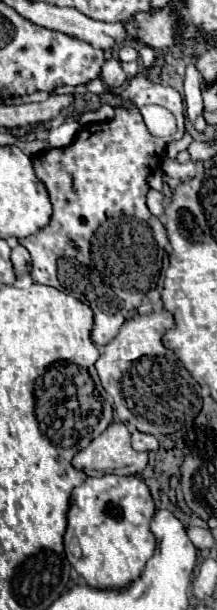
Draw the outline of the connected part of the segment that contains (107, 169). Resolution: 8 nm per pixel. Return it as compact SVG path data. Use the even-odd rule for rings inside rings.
M142 74L134 76L134 78L130 80L128 88L126 88L122 94L110 94L110 92L102 94L102 102L104 102L104 104L112 104L112 106L116 108L116 116L114 116L112 120L108 120L108 122L96 122L96 124L86 124L86 126L78 132L76 140L74 140L70 146L66 146L66 148L52 148L52 150L46 150L44 154L40 154L40 156L34 158L34 170L36 170L38 178L40 178L40 180L46 184L46 188L48 188L54 214L52 214L52 220L50 220L48 226L44 226L44 228L42 228L40 232L36 232L34 236L28 236L28 238L22 238L22 240L20 240L20 244L26 246L28 252L30 252L30 256L32 256L32 280L34 280L34 282L46 284L46 286L52 286L52 288L58 288L58 290L62 290L62 292L66 292L66 294L78 298L80 302L86 302L86 304L92 308L92 312L94 312L94 326L92 326L90 338L92 338L92 342L94 342L96 346L108 344L108 342L118 334L120 326L122 326L128 318L134 316L136 308L144 302L144 296L146 296L146 292L150 290L150 284L156 282L156 278L158 278L158 274L160 274L162 256L164 256L164 246L166 246L168 238L166 238L166 230L164 230L162 222L160 222L154 214L150 214L150 210L148 210L148 206L146 206L148 176L160 166L160 162L162 162L162 158L164 158L164 152L166 152L166 144L168 144L170 140L182 138L182 134L184 134L184 106L182 106L182 96L180 96L174 88L170 88L170 86L166 86L166 84L152 84L152 82L150 82L146 76L142 76ZM122 98L132 100L132 102L136 104L136 108L134 108L134 110L122 110L122 108L120 108L120 100L122 100ZM146 104L166 106L166 110L170 110L170 112L174 114L174 118L176 118L176 122L178 122L178 130L176 130L172 136L168 136L168 138L156 138L156 136L152 136L152 134L148 132L144 120L142 120L142 114L138 112L138 108L140 108L140 106L146 106ZM110 238L112 238L112 254L114 254L114 248L116 248L116 264L114 264L112 254L110 254L110 250L108 250L108 248L110 248L110 246L108 246L108 244L110 244Z

